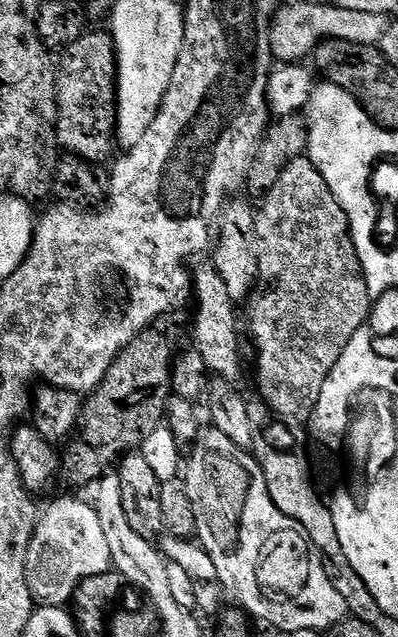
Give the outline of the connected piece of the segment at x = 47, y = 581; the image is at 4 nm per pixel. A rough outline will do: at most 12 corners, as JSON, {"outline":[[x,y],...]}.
{"outline":[[44,508],[25,554],[38,604],[64,608],[112,567],[99,514]]}

